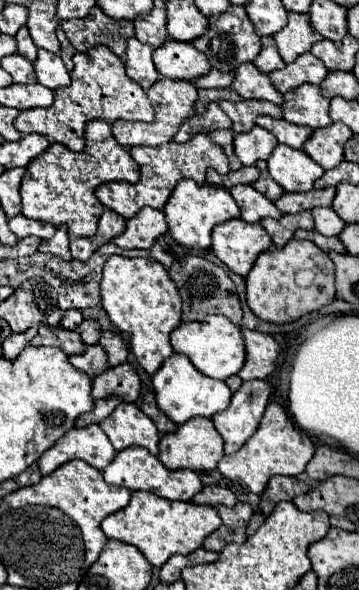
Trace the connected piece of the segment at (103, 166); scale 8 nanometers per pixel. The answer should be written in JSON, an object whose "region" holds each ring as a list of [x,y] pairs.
{"region":[[[91,120],[87,124],[85,140],[87,146],[83,152],[71,152],[67,146],[51,144],[27,166],[21,180],[23,216],[49,222],[53,226],[65,224],[69,228],[69,236],[75,238],[87,238],[97,232],[97,222],[103,212],[103,204],[95,196],[97,186],[111,180],[139,180],[139,164],[135,164],[129,150],[115,140],[105,120]]]}

